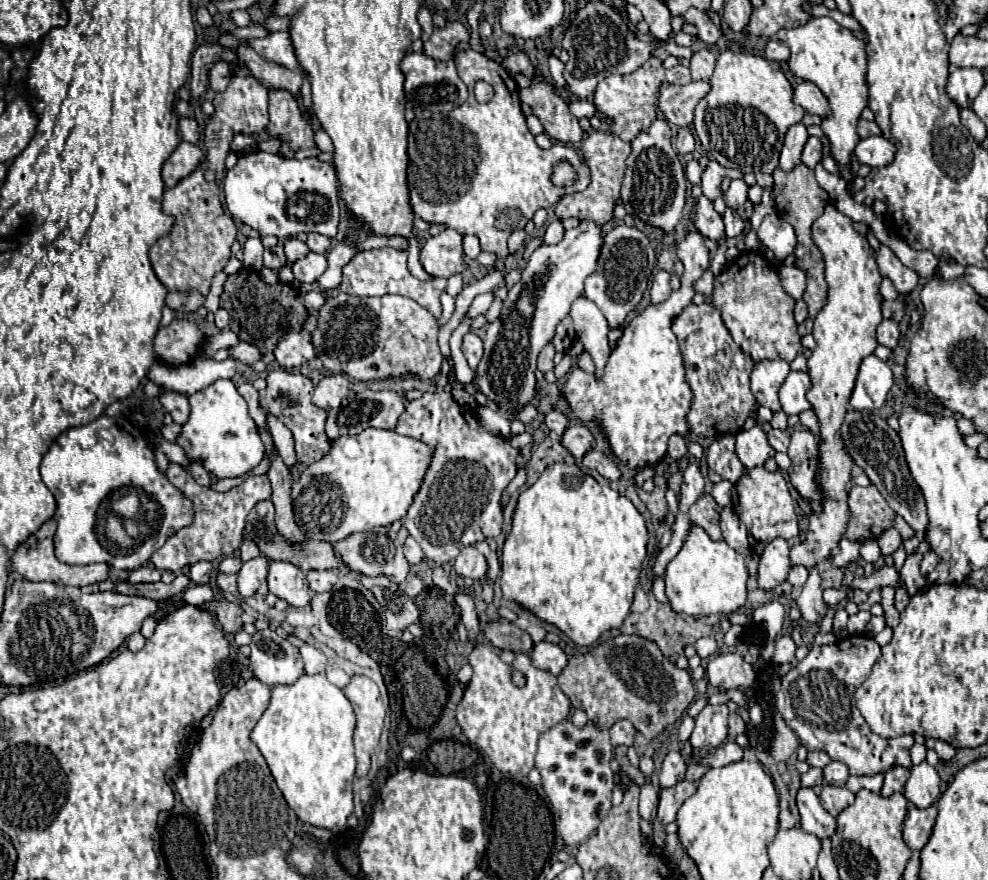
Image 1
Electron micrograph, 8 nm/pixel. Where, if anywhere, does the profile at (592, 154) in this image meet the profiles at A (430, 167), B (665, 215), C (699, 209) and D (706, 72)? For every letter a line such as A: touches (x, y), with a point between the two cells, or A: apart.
A: touches (587, 185)
B: touches (625, 173)
C: apart
D: apart

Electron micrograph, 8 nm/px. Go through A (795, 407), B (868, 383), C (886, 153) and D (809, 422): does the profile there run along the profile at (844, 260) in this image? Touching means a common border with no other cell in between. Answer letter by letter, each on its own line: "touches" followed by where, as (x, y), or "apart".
A: touches (809, 389)
B: touches (855, 378)
C: apart
D: touches (817, 421)

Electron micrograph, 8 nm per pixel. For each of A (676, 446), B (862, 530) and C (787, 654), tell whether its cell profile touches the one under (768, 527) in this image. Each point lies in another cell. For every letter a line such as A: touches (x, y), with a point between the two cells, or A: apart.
A: apart
B: apart
C: apart

